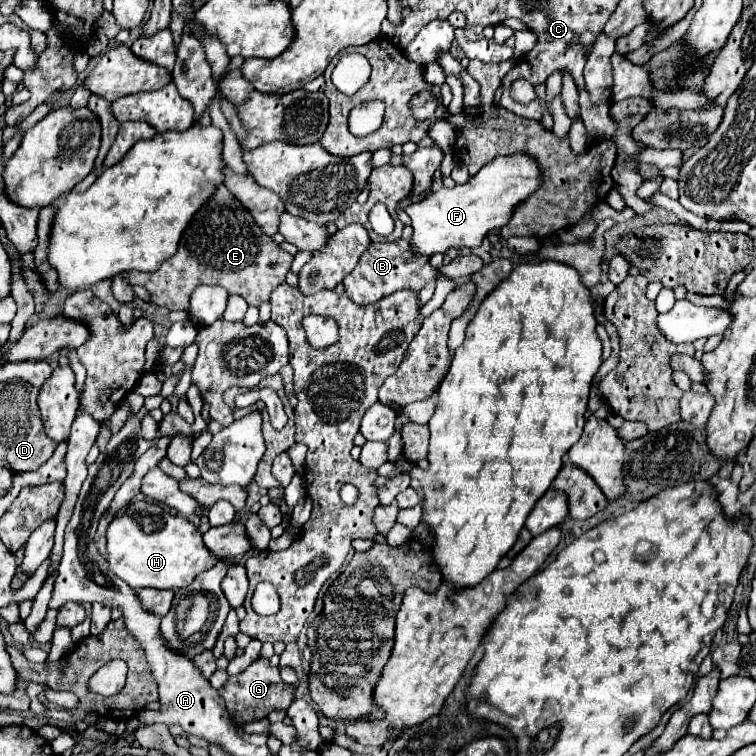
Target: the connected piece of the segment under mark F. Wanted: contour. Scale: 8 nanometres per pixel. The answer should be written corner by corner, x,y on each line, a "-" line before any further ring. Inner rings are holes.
518,153
510,157
496,157
490,165
482,167
482,171
466,185
432,191
426,199
404,209
414,229
410,251
414,255
434,255
445,254
452,247
480,247
482,239
490,231
500,229
510,221
514,207
530,193
534,193
534,189
538,189
538,181
538,163
530,161
530,157
526,157
524,153

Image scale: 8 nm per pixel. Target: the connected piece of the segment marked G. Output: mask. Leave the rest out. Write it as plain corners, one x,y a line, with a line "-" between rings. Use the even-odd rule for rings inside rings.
256,659
250,663
250,667
234,677
228,677
226,685
218,689
222,699
226,701
226,709
234,723
248,723
254,719
264,719
272,709
288,709
294,701
294,689
290,685
284,685
280,679
278,667
270,667
266,659

